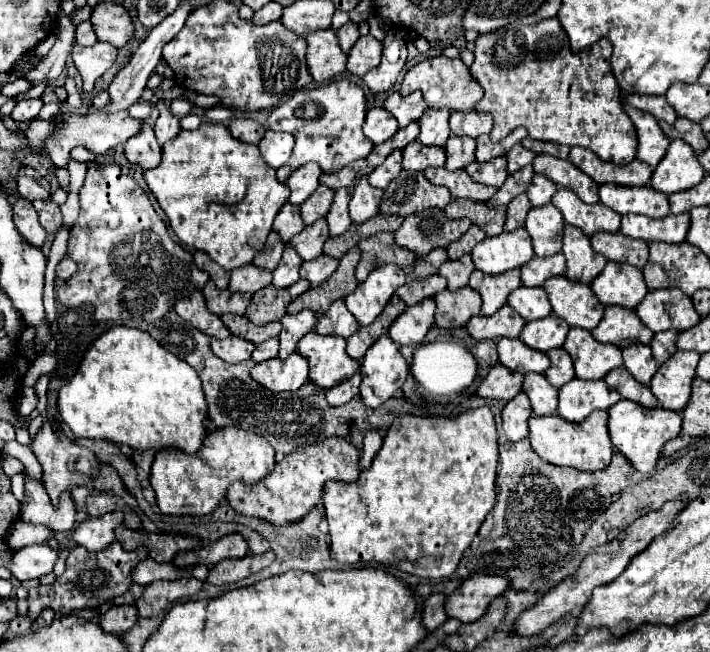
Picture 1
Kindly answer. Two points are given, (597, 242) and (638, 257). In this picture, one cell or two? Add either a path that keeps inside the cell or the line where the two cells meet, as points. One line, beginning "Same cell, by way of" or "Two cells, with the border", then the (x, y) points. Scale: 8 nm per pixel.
Same cell, by way of (618, 250)

